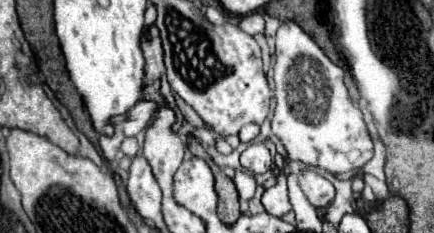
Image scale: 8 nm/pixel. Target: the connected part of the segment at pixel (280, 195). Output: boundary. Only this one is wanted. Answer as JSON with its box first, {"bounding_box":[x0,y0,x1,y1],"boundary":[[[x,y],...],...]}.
{"bounding_box":[261,153,291,216],"boundary":[[[278,153],[275,155],[274,163],[280,170],[277,176],[277,184],[263,192],[261,204],[271,216],[283,216],[291,210],[289,196],[287,196],[287,178],[284,174],[285,163],[283,157]]]}

